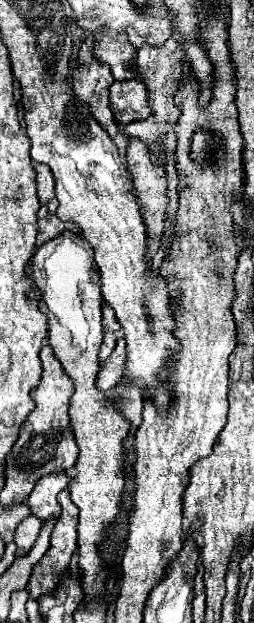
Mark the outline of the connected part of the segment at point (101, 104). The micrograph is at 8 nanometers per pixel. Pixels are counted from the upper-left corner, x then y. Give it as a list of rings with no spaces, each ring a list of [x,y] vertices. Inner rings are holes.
[[[86,37],[80,46],[78,68],[74,74],[74,94],[82,102],[86,102],[94,114],[94,118],[104,126],[104,130],[114,136],[118,132],[118,124],[114,120],[110,100],[108,100],[108,86],[114,82],[110,74],[110,66],[102,64],[94,56],[94,38]]]

